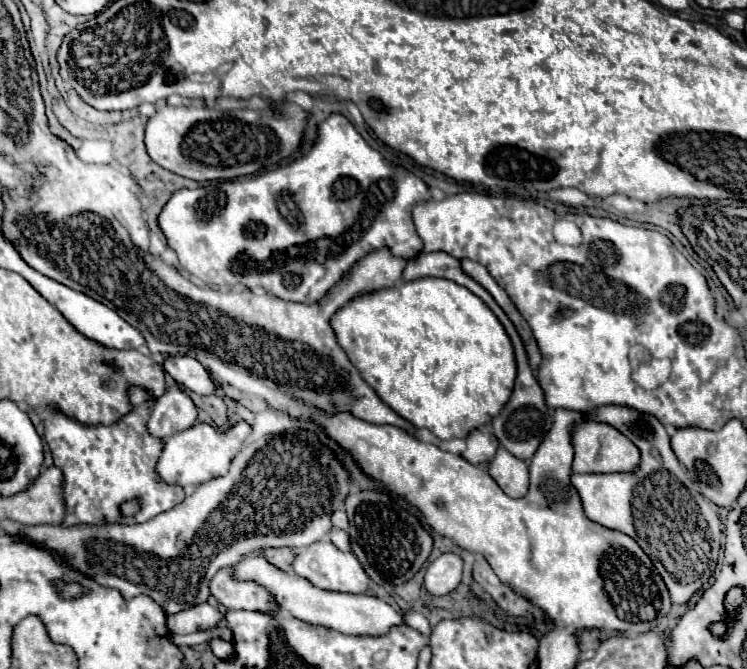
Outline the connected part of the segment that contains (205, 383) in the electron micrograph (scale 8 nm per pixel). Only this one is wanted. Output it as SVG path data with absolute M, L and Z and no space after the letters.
M193 356L165 358L161 362L161 366L177 384L181 384L197 394L211 394L213 392L215 384L209 378L209 372Z

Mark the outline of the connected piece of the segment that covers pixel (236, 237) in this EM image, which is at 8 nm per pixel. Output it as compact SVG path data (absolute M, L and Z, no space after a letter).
M331 114L319 126L317 134L315 146L287 166L251 178L211 182L195 190L177 190L169 198L157 224L189 274L207 286L261 286L277 298L315 304L357 260L377 248L387 248L393 256L405 260L421 252L423 244L415 232L411 208L421 200L429 200L427 184L409 170L389 164L341 114Z

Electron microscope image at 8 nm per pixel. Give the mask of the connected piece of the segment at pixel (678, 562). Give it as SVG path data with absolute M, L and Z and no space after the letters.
M601 406L589 412L589 420L619 428L641 450L641 466L635 474L631 474L631 478L627 472L573 474L571 484L581 496L587 518L605 528L631 536L657 564L655 568L659 570L671 600L675 604L685 604L715 570L721 548L719 518L707 520L697 504L695 494L685 488L683 466L671 448L669 434L655 416L627 406Z

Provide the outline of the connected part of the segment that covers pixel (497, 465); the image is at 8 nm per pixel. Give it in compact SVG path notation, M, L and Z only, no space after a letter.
M499 446L495 458L491 460L489 474L507 496L523 498L527 494L527 488L529 488L527 464L523 460L517 460L503 446Z

